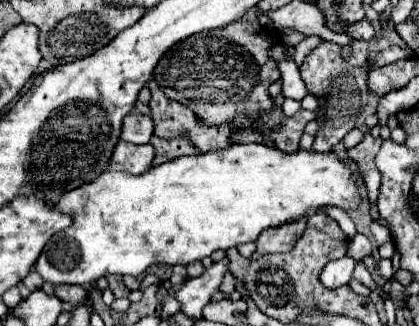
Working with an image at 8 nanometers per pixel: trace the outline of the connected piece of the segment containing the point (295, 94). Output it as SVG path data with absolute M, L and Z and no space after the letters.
M275 46L271 56L279 62L281 82L283 82L283 96L293 98L293 100L303 100L307 90L305 90L305 84L303 84L303 80L299 76L299 68L295 66L295 62L283 58L283 46Z

